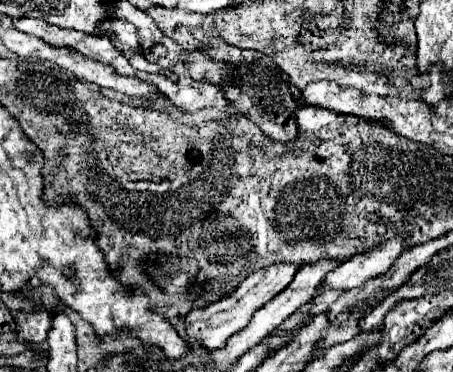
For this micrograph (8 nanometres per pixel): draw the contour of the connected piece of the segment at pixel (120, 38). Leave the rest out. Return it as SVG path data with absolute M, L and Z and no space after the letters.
M108 17L108 19L100 21L98 31L100 31L100 35L108 37L116 49L120 49L124 53L124 57L130 61L130 65L134 69L160 73L160 75L166 75L170 79L176 79L176 75L172 75L170 71L164 71L162 67L158 67L158 65L154 65L154 63L144 59L144 55L140 53L140 43L138 43L136 29L128 21L120 21L120 19Z

